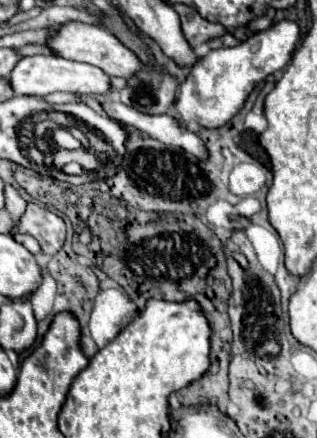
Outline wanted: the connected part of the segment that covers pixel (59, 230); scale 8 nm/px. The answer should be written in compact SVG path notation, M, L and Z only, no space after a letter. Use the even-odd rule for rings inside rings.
M30 202L20 220L20 232L34 236L38 240L38 244L42 246L42 252L52 256L64 244L66 224L58 214Z

